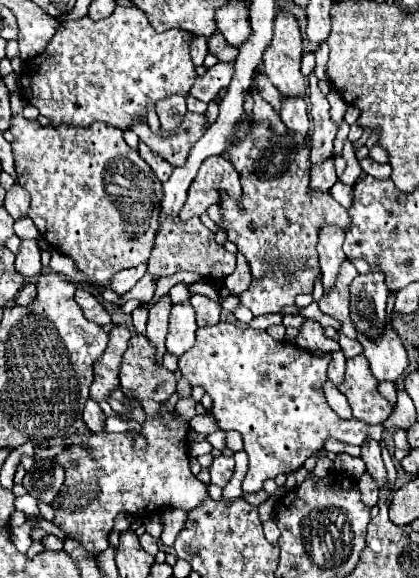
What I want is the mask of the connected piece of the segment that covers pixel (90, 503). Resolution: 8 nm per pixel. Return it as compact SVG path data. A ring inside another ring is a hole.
M158 413L154 417L146 417L140 431L132 433L92 433L86 445L70 445L58 455L58 463L66 469L66 483L62 485L62 493L58 493L58 501L54 501L56 517L54 523L68 533L68 537L82 539L86 551L100 553L108 547L108 535L112 531L112 521L118 513L126 511L132 515L150 515L164 507L178 507L184 511L194 509L198 503L202 503L208 493L206 485L198 481L190 471L190 459L188 459L188 429L190 421L182 415L170 413ZM136 435L146 437L144 449L134 449Z

